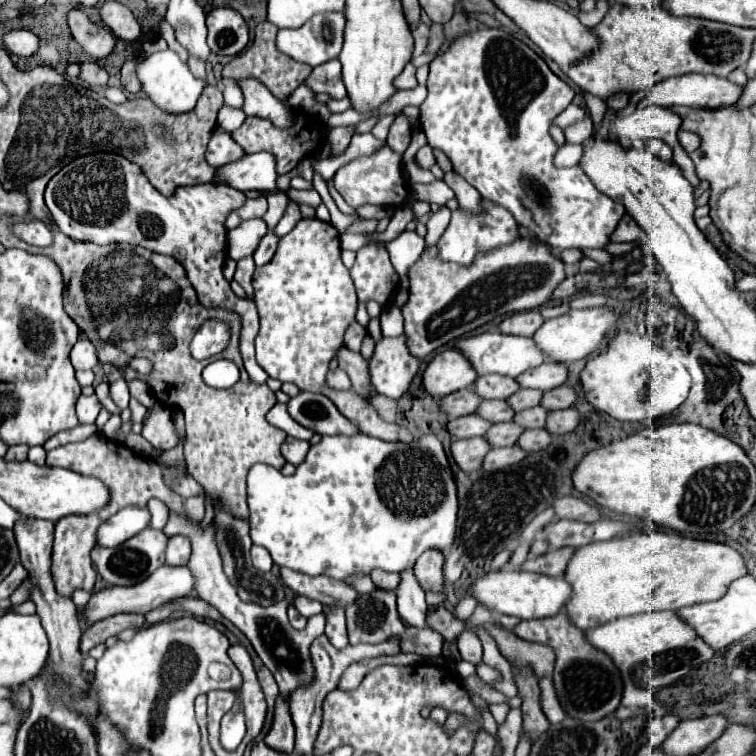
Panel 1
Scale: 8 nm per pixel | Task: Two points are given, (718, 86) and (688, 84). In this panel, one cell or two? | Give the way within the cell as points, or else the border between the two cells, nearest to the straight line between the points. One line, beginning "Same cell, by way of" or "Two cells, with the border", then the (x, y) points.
Same cell, by way of (703, 87)

